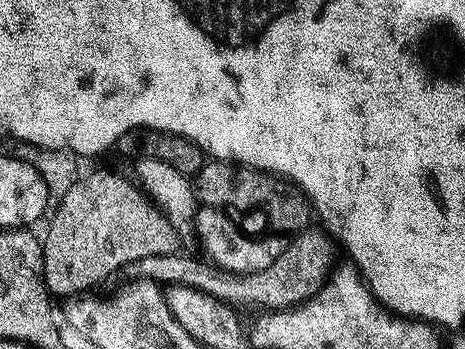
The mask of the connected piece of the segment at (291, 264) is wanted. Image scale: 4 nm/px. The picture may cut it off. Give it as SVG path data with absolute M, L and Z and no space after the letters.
M315 228L303 229L297 233L286 245L282 254L274 260L268 268L260 272L246 275L226 275L207 261L198 262L190 254L172 253L170 255L151 255L139 261L141 275L159 284L190 285L199 293L218 297L231 304L246 301L266 306L268 310L284 310L292 308L309 299L320 291L325 281L331 275L336 260L336 250L333 242L320 230Z

